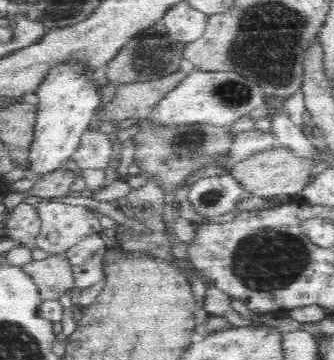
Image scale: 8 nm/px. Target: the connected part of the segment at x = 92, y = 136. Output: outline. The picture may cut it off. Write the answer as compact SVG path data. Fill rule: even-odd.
M88 129L81 137L80 145L74 152L72 160L78 169L93 168L94 170L106 169L108 161L113 156L113 143L109 136L102 132Z

